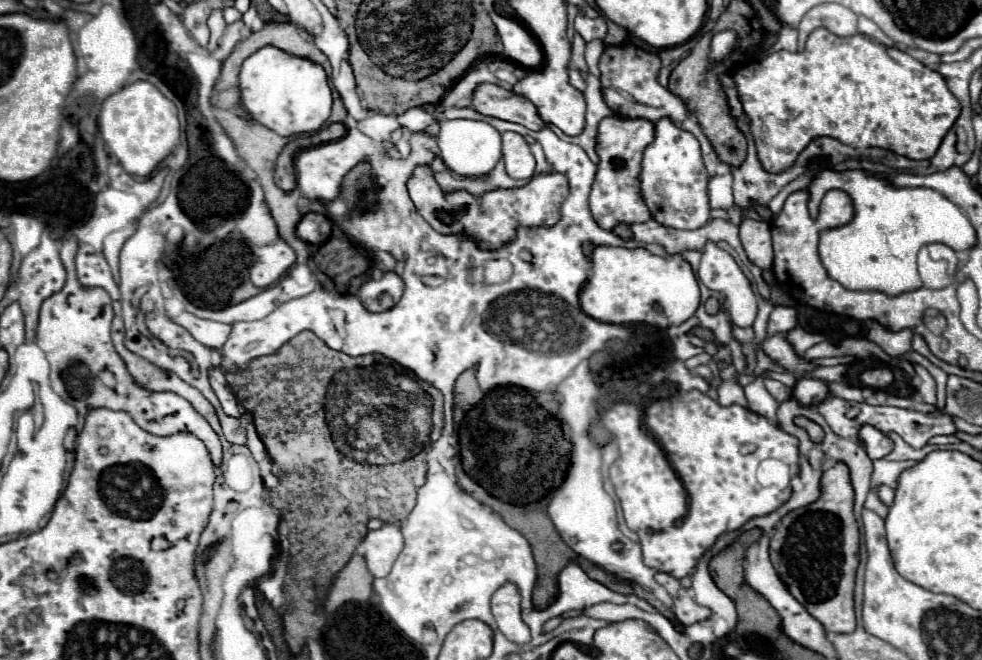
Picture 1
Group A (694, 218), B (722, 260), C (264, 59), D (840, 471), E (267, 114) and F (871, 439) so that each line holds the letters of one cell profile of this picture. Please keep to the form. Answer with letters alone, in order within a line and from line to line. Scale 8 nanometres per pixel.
A
B
C E
D
F

